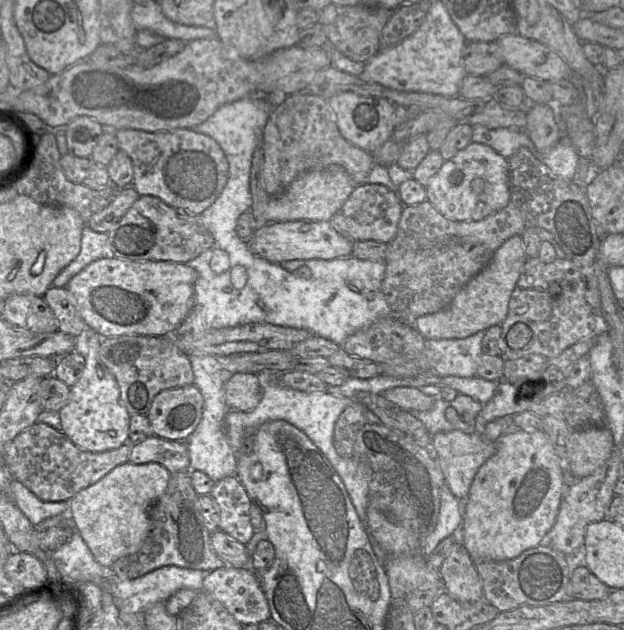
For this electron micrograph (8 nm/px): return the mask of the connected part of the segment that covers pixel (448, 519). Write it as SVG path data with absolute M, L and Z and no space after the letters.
M444 484L440 490L440 507L436 526L425 539L424 555L429 556L441 540L452 535L455 529L461 528L464 507L465 499L457 499L450 488Z

